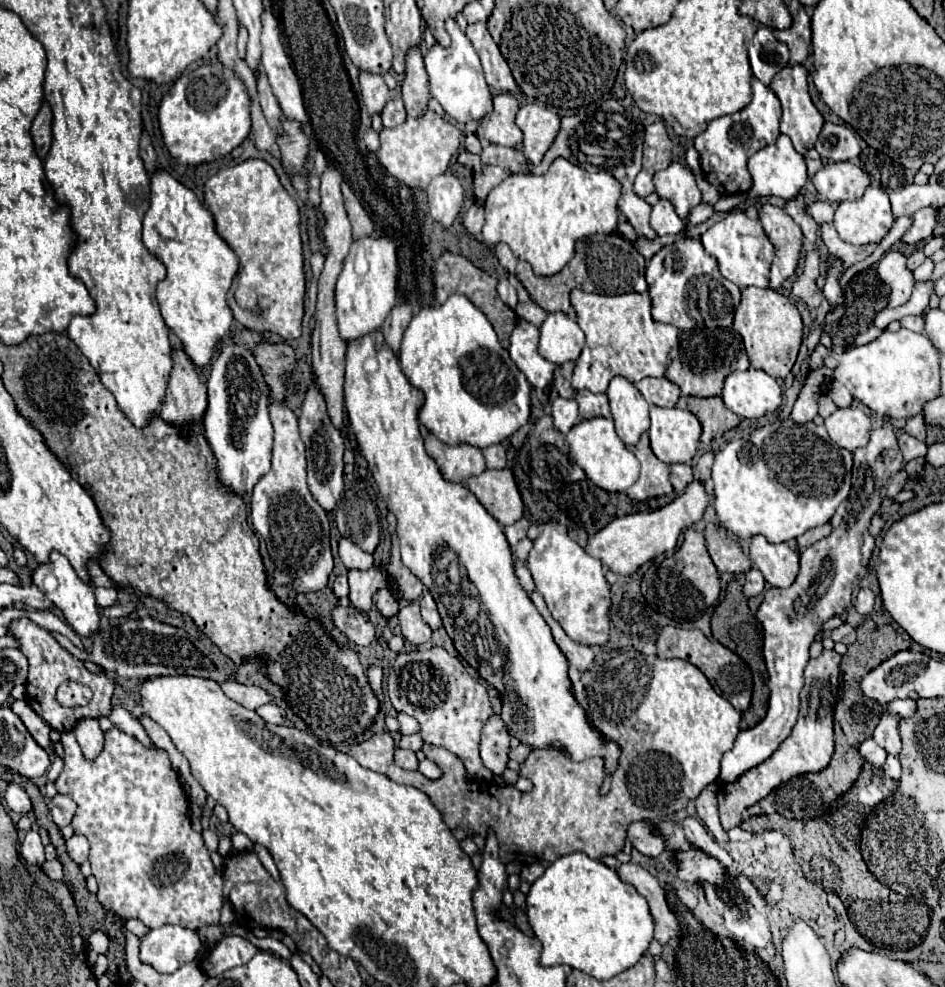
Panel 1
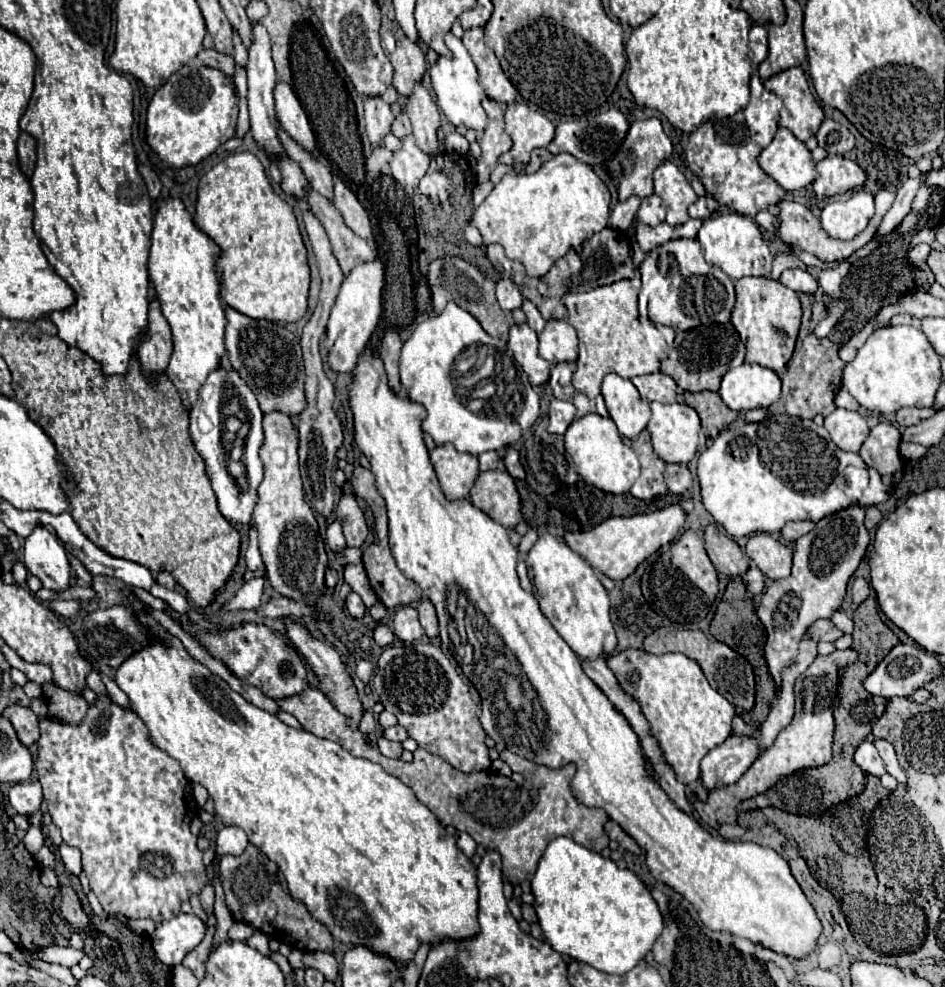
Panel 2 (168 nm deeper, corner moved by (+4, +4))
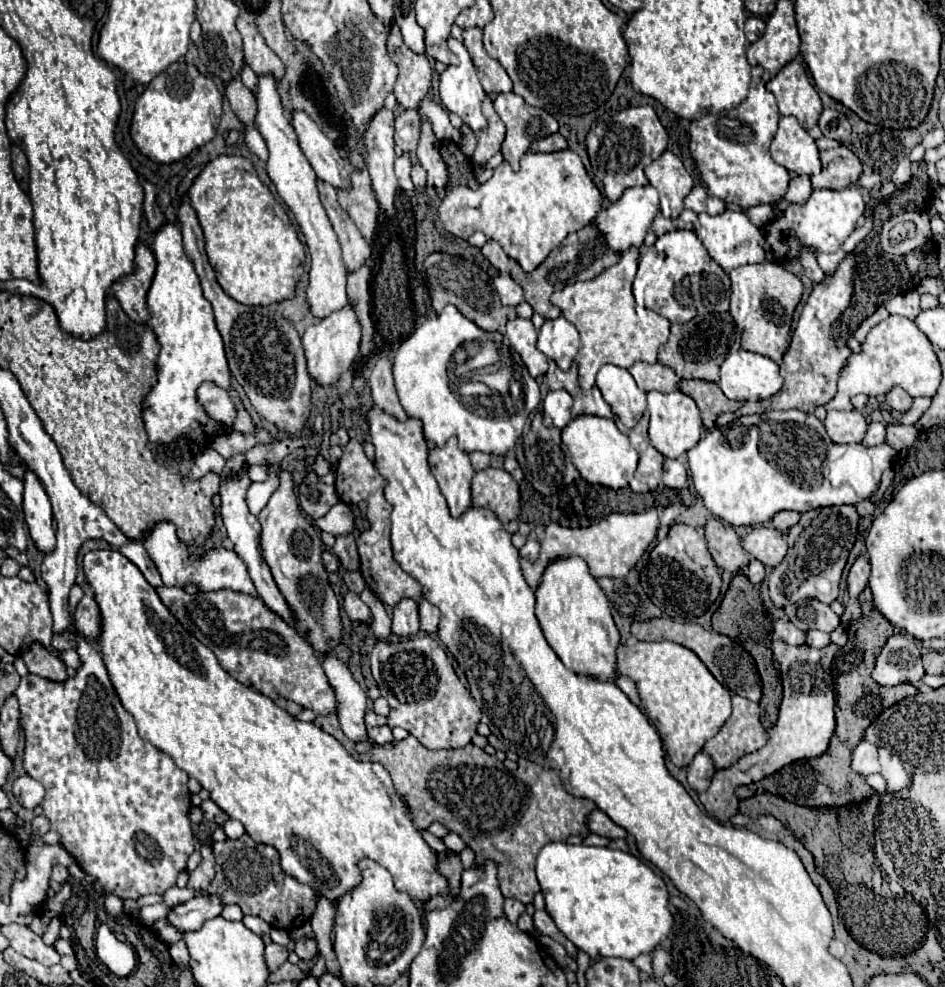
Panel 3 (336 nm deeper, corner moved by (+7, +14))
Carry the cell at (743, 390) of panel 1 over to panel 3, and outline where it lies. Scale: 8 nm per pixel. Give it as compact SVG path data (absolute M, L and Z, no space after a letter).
M738 350L730 354L720 370L722 392L730 400L766 400L782 388L778 366L760 354Z

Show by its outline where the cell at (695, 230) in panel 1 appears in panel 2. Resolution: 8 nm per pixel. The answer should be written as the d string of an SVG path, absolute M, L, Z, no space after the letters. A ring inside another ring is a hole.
M753 72L749 106L735 114L731 122L705 122L689 136L689 144L685 148L687 164L701 180L707 194L711 194L719 202L719 206L727 206L737 214L755 218L757 212L767 210L769 206L779 204L785 198L787 192L771 176L767 176L757 162L759 152L771 144L779 128L777 120L781 108L783 102L775 94L767 92L761 78ZM717 126L723 130L723 134L717 132Z

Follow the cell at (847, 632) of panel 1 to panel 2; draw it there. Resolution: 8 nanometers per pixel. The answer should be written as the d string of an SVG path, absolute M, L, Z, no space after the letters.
M821 618L821 620L813 622L813 624L807 628L807 636L809 636L811 640L815 640L815 642L821 642L821 640L825 640L825 642L835 642L837 638L843 636L843 632L841 632L831 620Z

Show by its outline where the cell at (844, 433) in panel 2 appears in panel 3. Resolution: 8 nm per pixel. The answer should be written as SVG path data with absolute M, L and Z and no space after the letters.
M828 410L824 426L830 440L836 444L862 442L866 434L866 420L858 410Z

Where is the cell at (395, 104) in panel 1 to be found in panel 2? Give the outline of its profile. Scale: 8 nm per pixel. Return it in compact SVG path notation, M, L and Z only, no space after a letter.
M401 112L401 114L395 118L395 122L393 122L393 134L395 134L399 140L405 138L407 134L411 134L411 122L409 122L409 118L407 118L405 112Z

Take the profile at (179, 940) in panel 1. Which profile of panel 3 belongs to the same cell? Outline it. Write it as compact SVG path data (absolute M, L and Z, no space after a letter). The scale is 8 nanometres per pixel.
M196 896L182 904L176 904L168 912L168 922L178 932L196 932L210 918L222 912L222 902L216 896Z

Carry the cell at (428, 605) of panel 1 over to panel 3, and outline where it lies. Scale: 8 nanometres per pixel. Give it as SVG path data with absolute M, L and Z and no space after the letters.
M422 598L418 602L418 608L420 608L420 630L424 630L428 634L434 634L438 630L440 610L434 604L430 604L426 598Z

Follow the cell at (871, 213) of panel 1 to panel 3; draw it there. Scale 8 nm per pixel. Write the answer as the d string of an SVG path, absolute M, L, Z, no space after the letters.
M848 186L844 190L814 190L806 204L788 204L784 216L774 218L766 226L766 250L770 250L778 260L796 258L804 246L810 250L836 252L840 244L854 232L858 218L864 214L864 206L864 196L856 186Z

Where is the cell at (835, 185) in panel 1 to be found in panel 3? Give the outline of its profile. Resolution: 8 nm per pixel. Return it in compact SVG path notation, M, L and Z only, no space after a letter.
M846 146L820 152L820 160L822 160L822 172L818 176L812 176L814 188L842 190L854 184L862 174L862 164L858 156L852 154Z

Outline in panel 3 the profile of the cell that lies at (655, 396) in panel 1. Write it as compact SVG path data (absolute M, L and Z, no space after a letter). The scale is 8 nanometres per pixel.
M636 362L628 372L634 376L638 388L644 392L658 390L658 392L674 392L678 388L680 378L672 372L672 368L656 362L656 364L646 364L646 362Z

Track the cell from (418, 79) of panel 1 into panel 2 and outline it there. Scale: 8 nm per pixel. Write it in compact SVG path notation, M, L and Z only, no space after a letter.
M417 84L413 94L407 100L407 116L413 124L413 136L417 146L435 158L441 152L441 144L437 140L437 130L441 126L441 114L431 94L423 84Z

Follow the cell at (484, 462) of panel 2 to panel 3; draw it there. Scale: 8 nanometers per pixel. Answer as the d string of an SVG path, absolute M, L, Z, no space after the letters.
M472 452L470 460L472 460L474 470L484 470L490 466L490 454L484 454L484 452Z

